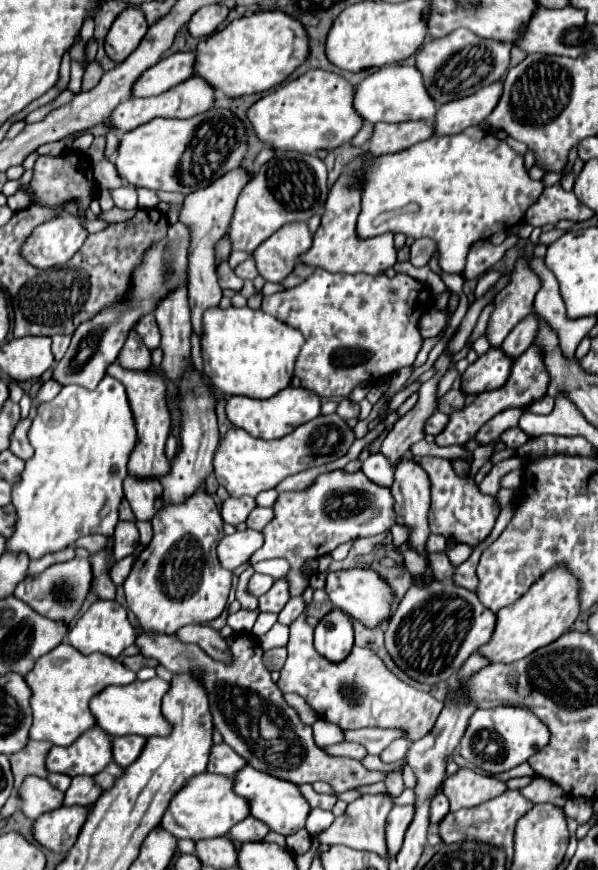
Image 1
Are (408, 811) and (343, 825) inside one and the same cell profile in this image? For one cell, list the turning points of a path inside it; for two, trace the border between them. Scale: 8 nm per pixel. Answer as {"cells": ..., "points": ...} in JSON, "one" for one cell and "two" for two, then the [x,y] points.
{"cells":"two","points":[[386,856],[387,846],[385,843],[385,823],[388,814],[390,813],[390,810],[392,810],[392,808],[395,806]]}

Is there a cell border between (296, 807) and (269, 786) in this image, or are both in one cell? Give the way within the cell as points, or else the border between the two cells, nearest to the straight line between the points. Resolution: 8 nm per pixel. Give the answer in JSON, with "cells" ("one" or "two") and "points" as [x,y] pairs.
{"cells":"one","points":[[269,797]]}

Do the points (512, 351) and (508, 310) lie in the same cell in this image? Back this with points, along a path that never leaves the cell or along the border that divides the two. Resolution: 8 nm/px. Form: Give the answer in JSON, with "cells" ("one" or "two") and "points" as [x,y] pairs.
{"cells":"two","points":[[499,348],[506,339],[506,336],[512,331],[512,328],[533,311]]}

